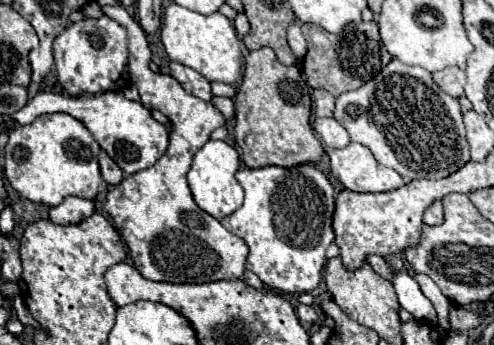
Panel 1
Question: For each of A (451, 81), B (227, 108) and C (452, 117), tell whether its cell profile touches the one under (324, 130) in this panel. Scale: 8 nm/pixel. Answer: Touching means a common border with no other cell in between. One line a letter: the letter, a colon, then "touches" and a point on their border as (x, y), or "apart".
A: apart
B: apart
C: touches (343, 127)

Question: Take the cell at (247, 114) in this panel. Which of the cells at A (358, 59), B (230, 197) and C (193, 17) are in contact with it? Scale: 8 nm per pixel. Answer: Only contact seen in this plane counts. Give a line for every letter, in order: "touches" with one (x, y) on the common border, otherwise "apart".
A: touches (305, 79)
B: touches (238, 154)
C: touches (242, 69)

